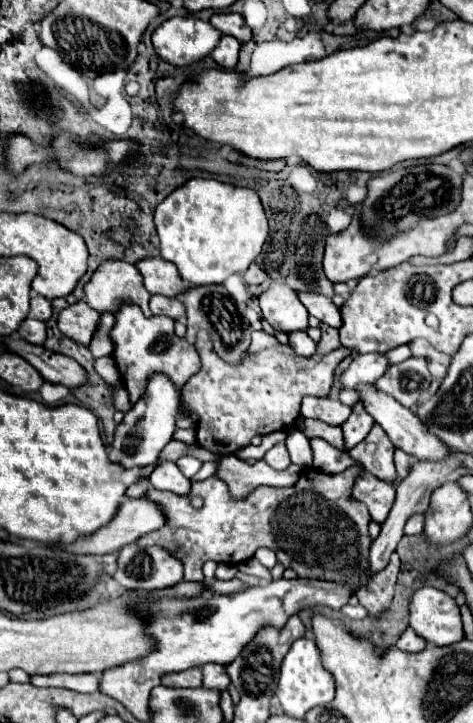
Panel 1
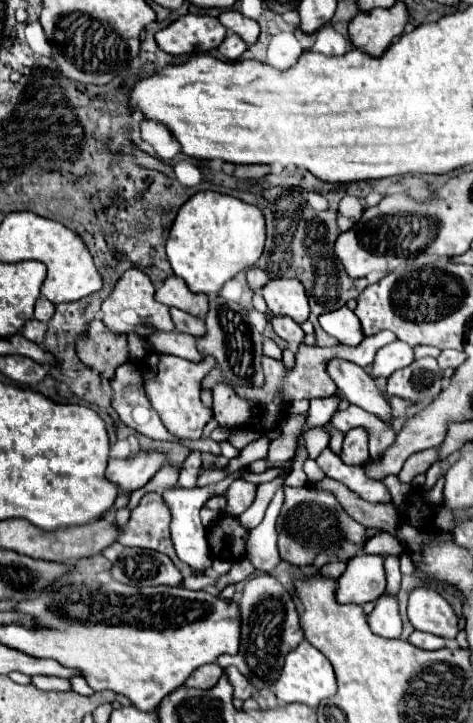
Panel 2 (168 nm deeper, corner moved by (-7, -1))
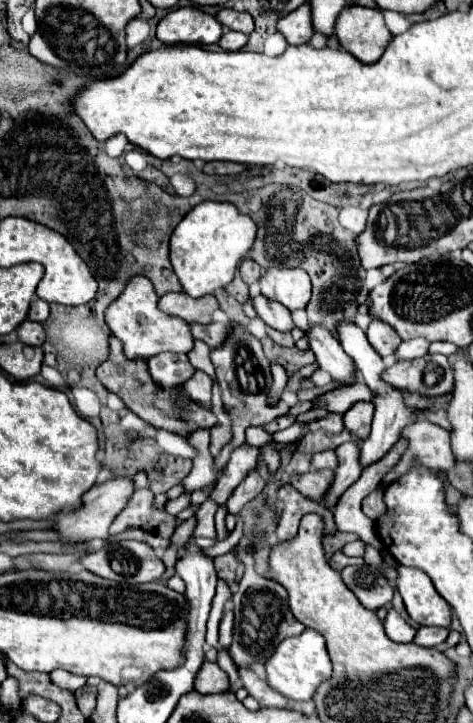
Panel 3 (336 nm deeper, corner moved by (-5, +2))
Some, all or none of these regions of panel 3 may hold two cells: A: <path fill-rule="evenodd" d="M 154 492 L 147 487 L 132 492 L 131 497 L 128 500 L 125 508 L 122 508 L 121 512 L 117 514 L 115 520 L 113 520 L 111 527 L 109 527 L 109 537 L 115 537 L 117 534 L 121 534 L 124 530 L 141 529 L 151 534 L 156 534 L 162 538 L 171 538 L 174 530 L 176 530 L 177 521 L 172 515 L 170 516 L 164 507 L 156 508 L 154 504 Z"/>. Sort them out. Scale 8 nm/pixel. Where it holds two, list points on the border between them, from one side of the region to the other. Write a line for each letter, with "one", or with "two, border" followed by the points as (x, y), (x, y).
A: one

